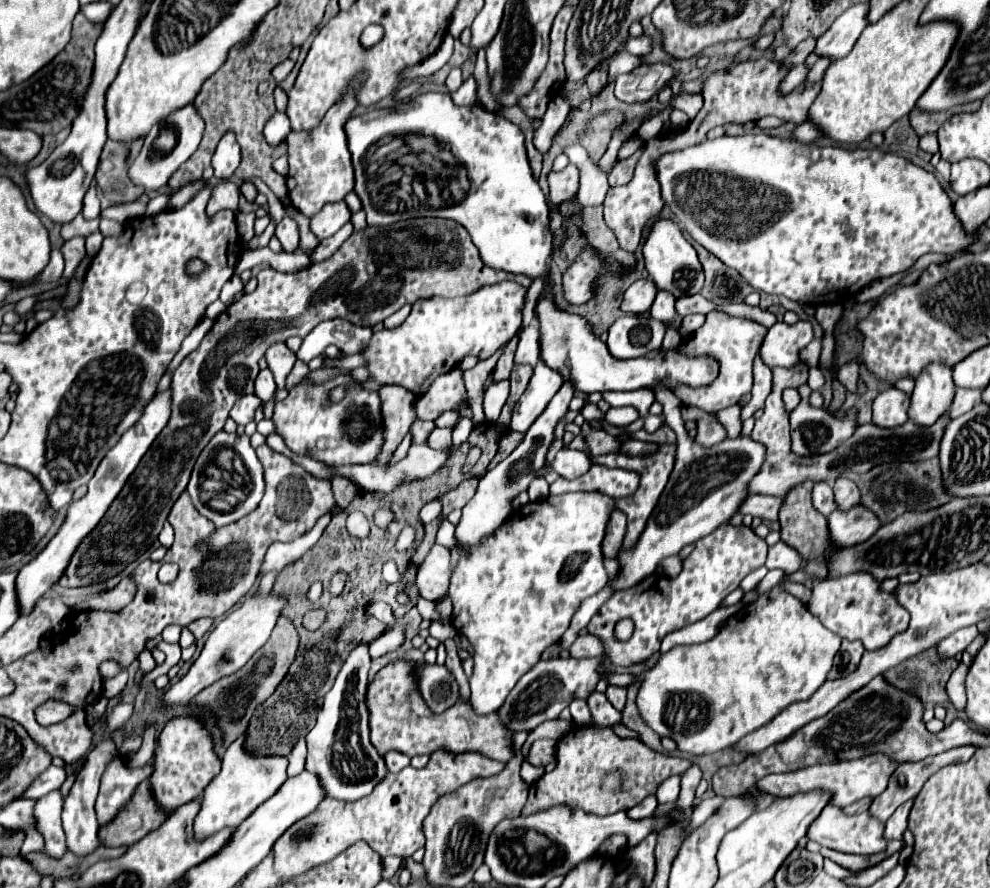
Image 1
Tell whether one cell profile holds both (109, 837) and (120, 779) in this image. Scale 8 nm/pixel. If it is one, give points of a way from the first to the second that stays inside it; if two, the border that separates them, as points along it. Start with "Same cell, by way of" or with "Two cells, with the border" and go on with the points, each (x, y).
Two cells, with the border (101, 826), (114, 819), (118, 811), (130, 800), (137, 786), (142, 781), (147, 780)

